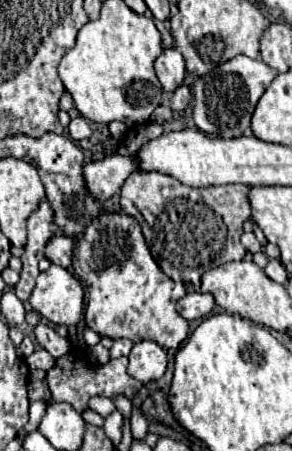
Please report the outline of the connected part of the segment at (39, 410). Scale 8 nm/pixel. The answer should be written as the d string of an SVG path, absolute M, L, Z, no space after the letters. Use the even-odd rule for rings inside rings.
M35 401L35 403L31 403L31 411L29 411L29 423L27 423L27 427L23 429L23 433L27 435L29 431L35 431L37 427L39 427L39 419L45 415L45 401Z

